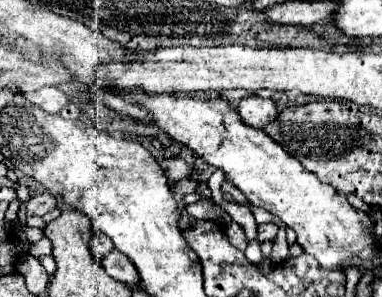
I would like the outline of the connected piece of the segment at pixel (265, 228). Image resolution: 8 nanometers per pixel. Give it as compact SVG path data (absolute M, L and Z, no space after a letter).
M260 224L258 226L258 242L274 240L276 234L278 234L278 226L276 224Z

